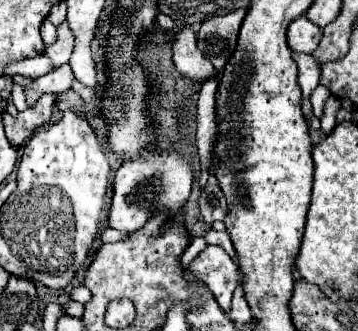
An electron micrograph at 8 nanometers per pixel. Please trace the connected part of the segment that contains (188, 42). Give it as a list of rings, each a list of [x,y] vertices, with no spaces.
[[[184,26],[176,34],[174,42],[174,66],[176,70],[192,80],[192,82],[204,82],[210,78],[216,78],[216,68],[208,62],[208,58],[198,50],[196,44],[196,34],[192,32],[190,26]]]

